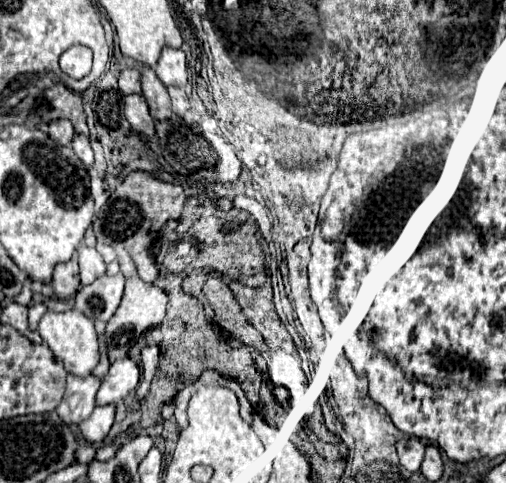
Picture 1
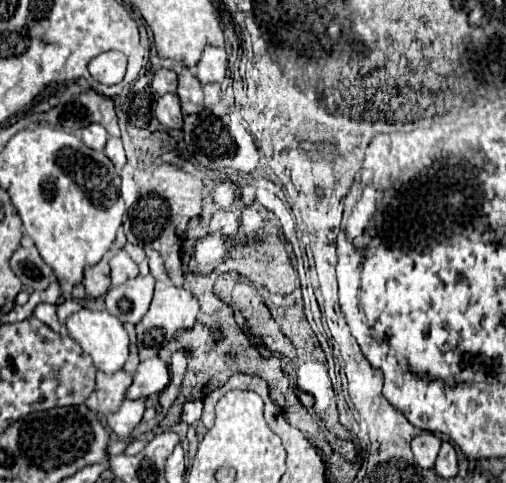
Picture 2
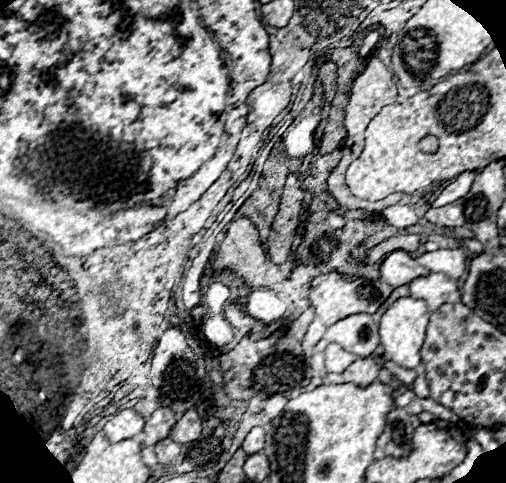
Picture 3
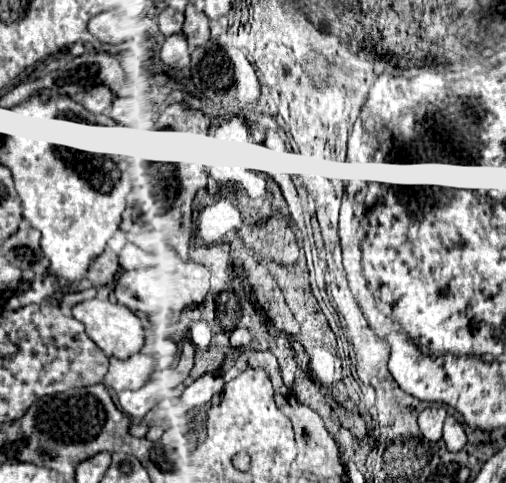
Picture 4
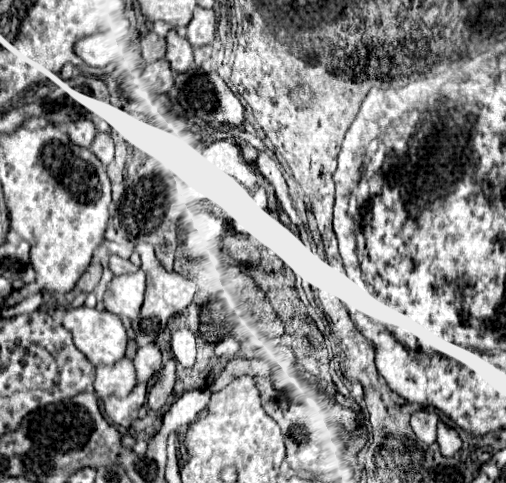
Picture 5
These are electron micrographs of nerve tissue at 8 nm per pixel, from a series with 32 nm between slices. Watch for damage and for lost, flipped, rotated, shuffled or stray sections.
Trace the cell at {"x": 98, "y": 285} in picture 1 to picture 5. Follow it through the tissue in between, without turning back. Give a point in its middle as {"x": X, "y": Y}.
{"x": 125, "y": 296}

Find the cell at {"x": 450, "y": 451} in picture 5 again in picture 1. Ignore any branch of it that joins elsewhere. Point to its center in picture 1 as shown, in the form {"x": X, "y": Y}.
{"x": 432, "y": 467}

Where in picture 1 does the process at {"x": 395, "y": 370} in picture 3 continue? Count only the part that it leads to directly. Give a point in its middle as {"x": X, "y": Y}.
{"x": 37, "y": 311}

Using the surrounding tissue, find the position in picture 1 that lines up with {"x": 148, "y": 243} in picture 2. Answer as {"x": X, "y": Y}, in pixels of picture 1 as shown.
{"x": 119, "y": 243}

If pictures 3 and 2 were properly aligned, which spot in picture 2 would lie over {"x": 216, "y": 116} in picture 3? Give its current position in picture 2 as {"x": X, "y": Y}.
{"x": 387, "y": 336}

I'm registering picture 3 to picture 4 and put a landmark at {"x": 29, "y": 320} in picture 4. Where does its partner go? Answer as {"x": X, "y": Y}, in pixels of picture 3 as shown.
{"x": 451, "y": 392}

